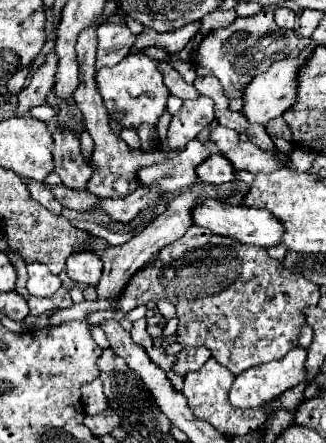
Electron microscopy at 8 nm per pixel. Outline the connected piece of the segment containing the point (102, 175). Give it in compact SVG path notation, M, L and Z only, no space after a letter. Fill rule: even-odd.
M91 27L89 31L83 31L77 39L77 59L79 59L79 79L81 79L81 85L79 89L75 91L75 101L77 101L77 107L81 109L83 113L83 119L85 119L85 129L89 131L93 143L95 143L95 149L93 149L93 157L91 157L91 169L93 169L93 175L87 183L87 191L91 191L93 195L98 198L118 198L120 195L125 197L129 193L135 191L137 187L137 171L141 167L147 167L151 163L159 163L159 161L169 161L173 159L179 151L171 151L171 153L165 153L165 151L151 151L151 153L143 153L143 151L131 151L127 147L127 143L119 137L113 135L111 127L109 127L109 115L103 107L103 99L101 95L97 93L97 85L95 85L95 49L97 49L97 35L95 35L95 29Z

